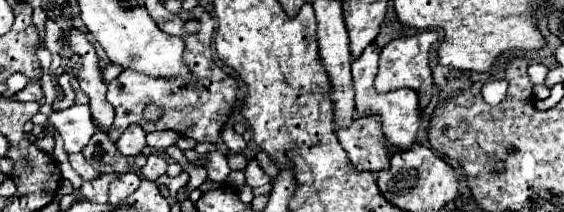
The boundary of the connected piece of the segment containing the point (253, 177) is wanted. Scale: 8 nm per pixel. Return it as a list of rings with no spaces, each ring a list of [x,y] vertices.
[[[252,160],[250,162],[250,166],[246,168],[246,184],[248,186],[252,186],[252,188],[256,188],[256,186],[262,186],[262,184],[266,184],[268,182],[268,176],[266,176],[266,172],[262,172],[262,168],[258,166],[258,162],[256,160]]]

